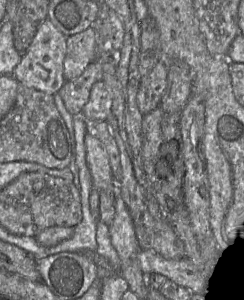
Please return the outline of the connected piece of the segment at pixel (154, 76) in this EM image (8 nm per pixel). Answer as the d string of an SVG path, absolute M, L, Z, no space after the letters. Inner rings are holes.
M159 60L145 76L141 77L137 103L143 115L160 106L167 86L167 68L165 62Z

